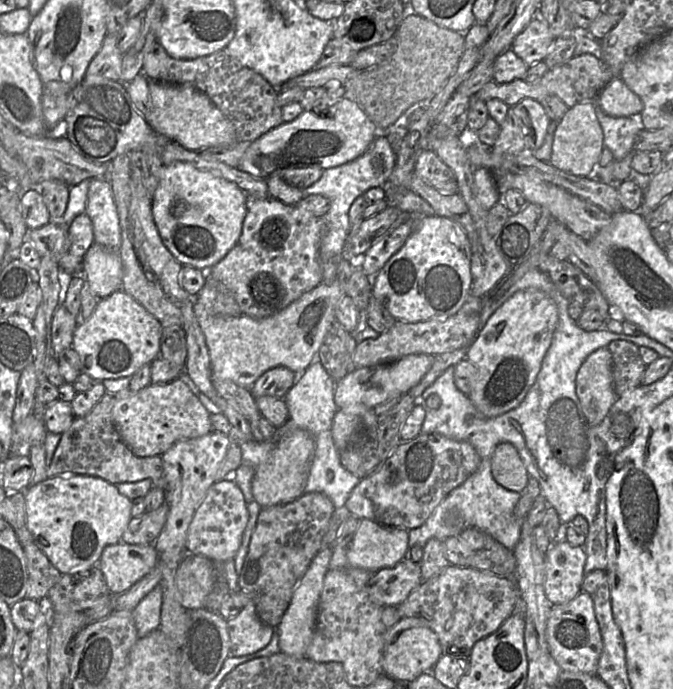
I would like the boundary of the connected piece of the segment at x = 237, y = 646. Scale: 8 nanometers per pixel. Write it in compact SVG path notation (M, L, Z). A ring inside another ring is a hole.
M255 604L244 606L239 614L227 620L230 638L230 655L247 656L266 647L274 629L263 623L257 616Z

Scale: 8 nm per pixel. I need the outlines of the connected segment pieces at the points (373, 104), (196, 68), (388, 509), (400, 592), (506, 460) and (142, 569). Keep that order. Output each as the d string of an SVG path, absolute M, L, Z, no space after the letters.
M406 6L406 14L393 37L397 42L393 56L381 64L360 71L356 77L343 85L344 98L355 102L379 132L389 130L412 105L423 100L431 100L454 74L465 51L464 34L440 27L415 14L408 6Z
M156 42L149 52L145 55L142 66L142 73L148 78L156 81L172 84L190 84L206 94L213 104L222 112L222 114L231 121L237 133L237 143L231 147L211 146L205 147L199 151L200 155L207 160L215 160L227 164L230 167L237 168L246 149L252 142L270 131L271 129L283 123L282 107L290 103L299 103L303 97L304 89L293 87L287 90L275 89L260 74L242 65L238 60L231 57L224 50L213 54L198 57L195 59L176 59L169 56L163 46Z
M420 434L411 441L401 442L379 468L362 478L350 493L345 507L359 520L367 519L386 527L409 531L420 527L443 499L471 476L479 465L480 456L470 443L439 434Z
M402 560L393 567L384 568L375 572L367 583L367 590L373 603L383 608L389 606L397 607L422 583L423 580L421 577L420 564L413 564Z
M511 443L497 445L491 459L494 480L503 488L525 492L529 475L517 449Z
M119 542L104 548L97 563L112 595L130 589L158 563L154 544L130 545Z

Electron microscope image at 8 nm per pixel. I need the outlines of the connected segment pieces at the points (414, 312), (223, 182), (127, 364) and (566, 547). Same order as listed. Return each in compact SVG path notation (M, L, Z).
M424 215L404 245L372 277L372 295L399 321L444 319L457 313L472 286L471 245L455 221Z
M188 162L162 165L162 176L152 195L152 215L159 235L182 264L207 272L237 243L247 212L247 195L233 182Z
M124 290L99 299L92 315L79 322L74 330L72 348L79 355L81 373L89 375L94 381L131 377L144 364L151 364L160 355L162 329L161 323Z
M555 541L545 554L544 591L552 605L569 603L582 591L587 555L583 547Z

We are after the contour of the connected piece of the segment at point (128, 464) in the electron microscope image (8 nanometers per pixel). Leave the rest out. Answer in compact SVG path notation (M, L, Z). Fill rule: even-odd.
M105 393L100 401L84 417L75 418L65 431L47 468L47 477L62 473L95 476L111 484L151 480L156 488L165 490L161 456L137 457L120 438L112 420L112 409L117 395Z

